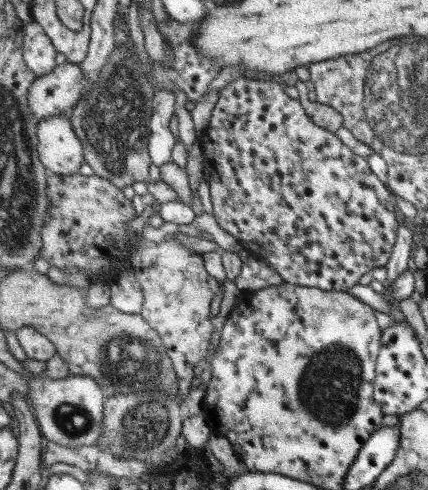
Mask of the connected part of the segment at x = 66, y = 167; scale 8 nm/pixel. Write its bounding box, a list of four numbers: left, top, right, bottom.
[38,115,86,174]

